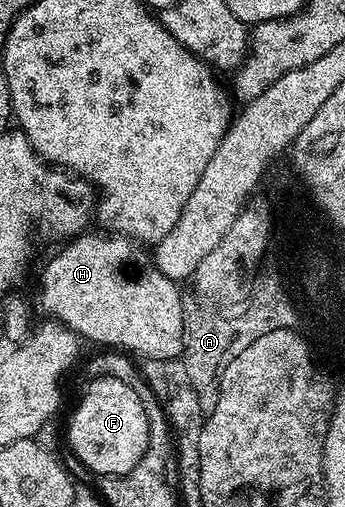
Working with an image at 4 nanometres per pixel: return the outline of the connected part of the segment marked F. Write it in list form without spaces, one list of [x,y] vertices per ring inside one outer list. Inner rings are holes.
[[[114,376],[94,378],[87,384],[68,422],[68,442],[81,464],[89,466],[96,476],[129,474],[148,447],[146,408],[142,408],[138,392]]]

